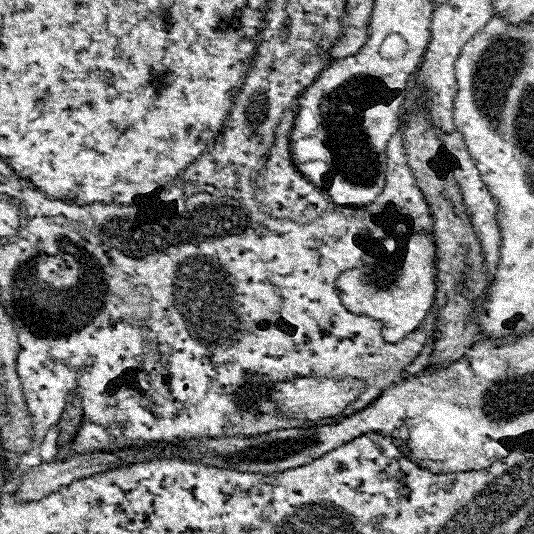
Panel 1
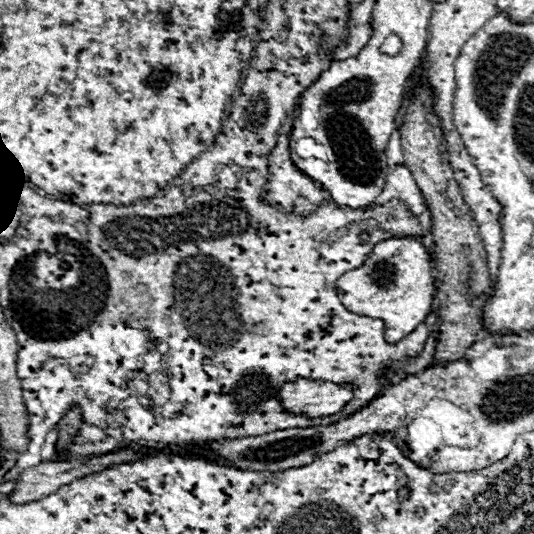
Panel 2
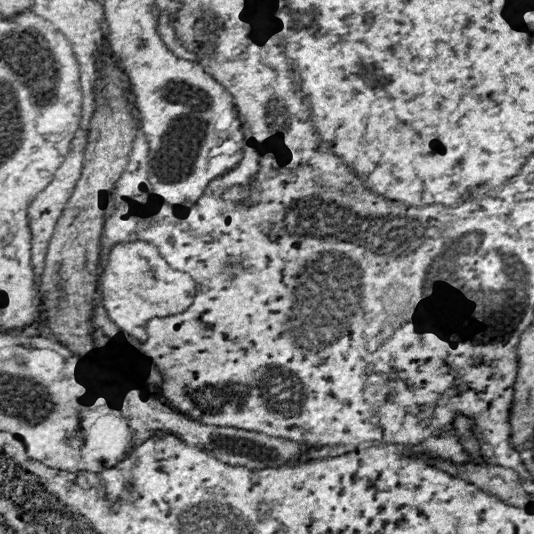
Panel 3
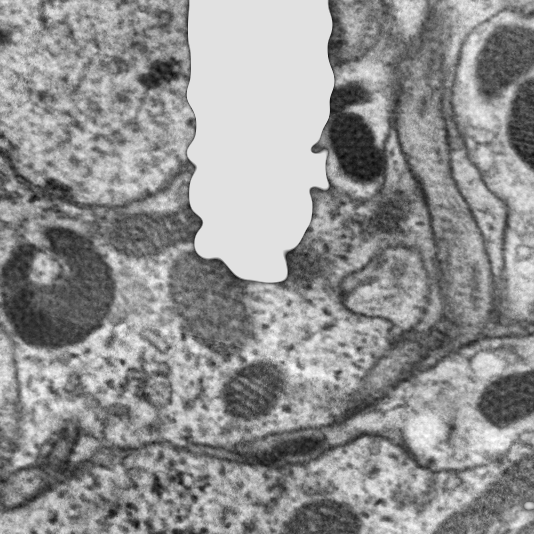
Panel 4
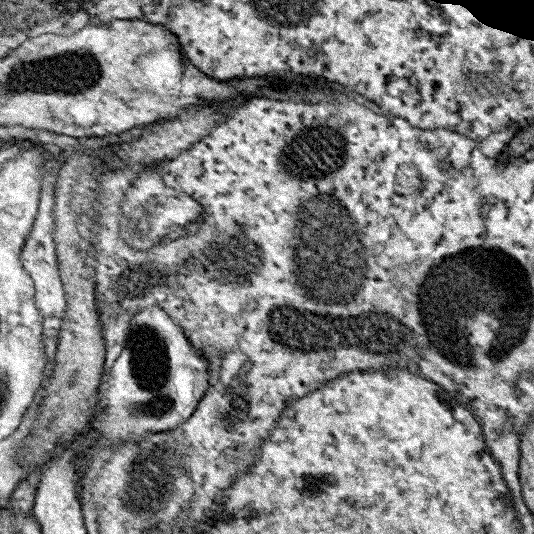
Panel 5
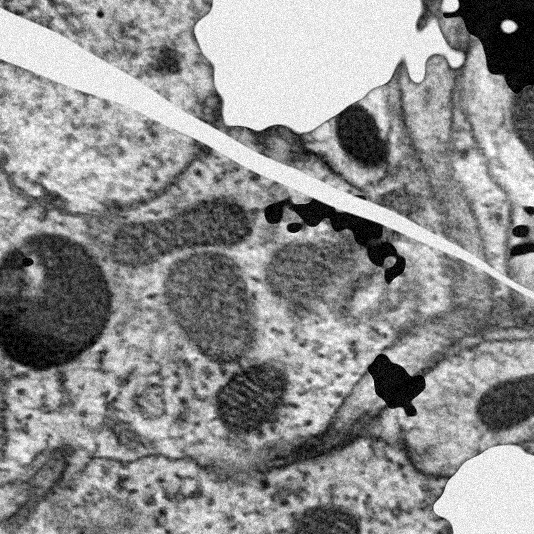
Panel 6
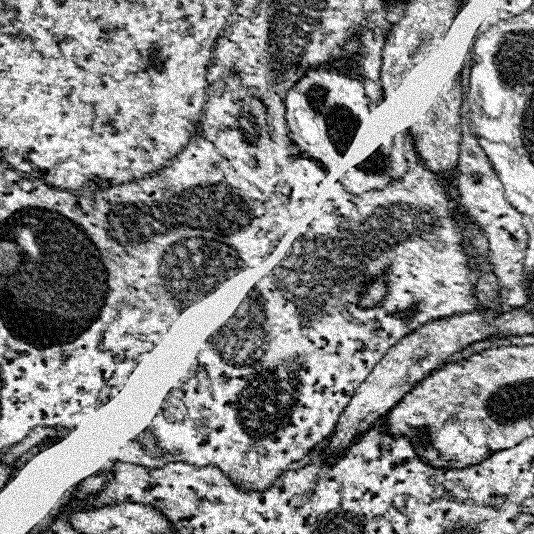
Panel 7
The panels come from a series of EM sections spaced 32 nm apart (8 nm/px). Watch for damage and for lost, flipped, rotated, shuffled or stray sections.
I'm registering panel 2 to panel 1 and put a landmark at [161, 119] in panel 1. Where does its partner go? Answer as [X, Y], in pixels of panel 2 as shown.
[161, 119]

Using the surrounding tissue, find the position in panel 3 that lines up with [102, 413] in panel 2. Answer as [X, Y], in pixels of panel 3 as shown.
[431, 413]

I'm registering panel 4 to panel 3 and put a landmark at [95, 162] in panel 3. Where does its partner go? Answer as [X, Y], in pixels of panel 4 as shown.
[438, 162]

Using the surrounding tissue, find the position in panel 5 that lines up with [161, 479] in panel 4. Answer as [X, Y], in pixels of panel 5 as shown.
[428, 93]

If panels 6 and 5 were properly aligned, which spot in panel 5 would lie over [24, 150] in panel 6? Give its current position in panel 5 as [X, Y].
[458, 457]

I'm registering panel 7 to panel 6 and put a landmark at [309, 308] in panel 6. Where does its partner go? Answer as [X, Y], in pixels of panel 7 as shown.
[315, 302]

